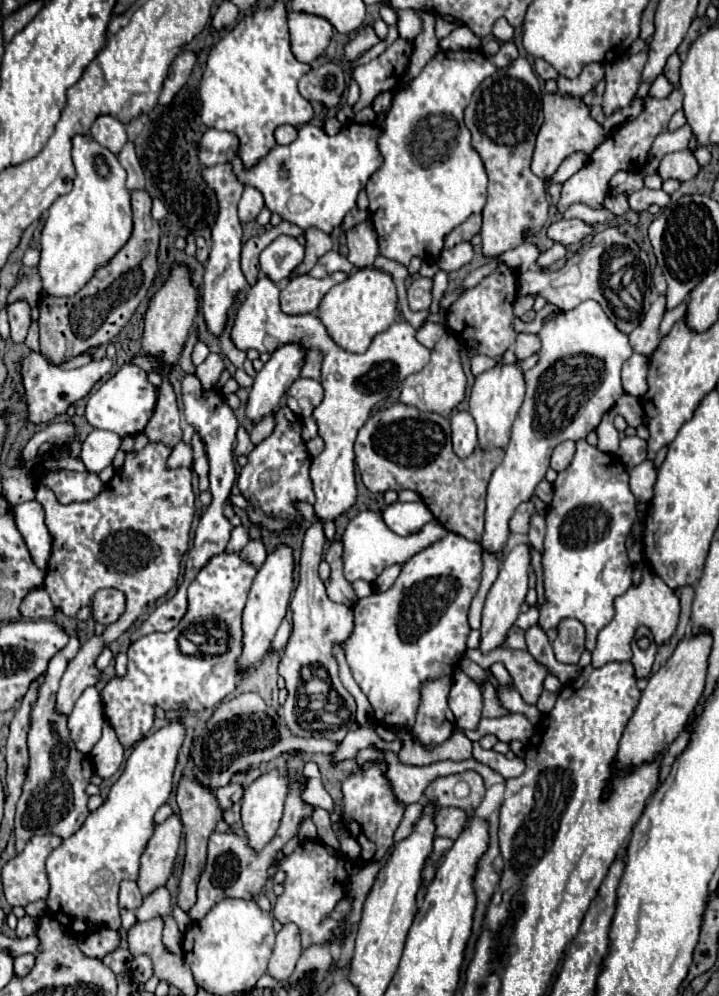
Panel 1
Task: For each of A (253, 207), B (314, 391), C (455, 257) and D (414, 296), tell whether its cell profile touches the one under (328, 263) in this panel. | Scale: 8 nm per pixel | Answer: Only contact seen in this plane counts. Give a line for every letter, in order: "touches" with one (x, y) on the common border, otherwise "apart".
A: apart
B: apart
C: apart
D: apart

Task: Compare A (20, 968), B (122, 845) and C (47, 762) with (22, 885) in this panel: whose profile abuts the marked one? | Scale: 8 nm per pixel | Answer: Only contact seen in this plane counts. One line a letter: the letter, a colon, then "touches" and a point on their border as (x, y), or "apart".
A: apart
B: touches (46, 870)
C: touches (40, 834)

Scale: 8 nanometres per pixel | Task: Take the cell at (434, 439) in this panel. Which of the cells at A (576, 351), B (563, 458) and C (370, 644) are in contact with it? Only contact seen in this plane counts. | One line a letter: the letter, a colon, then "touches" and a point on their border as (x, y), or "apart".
A: touches (486, 495)
B: apart
C: touches (465, 537)

